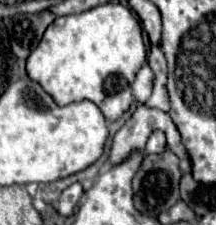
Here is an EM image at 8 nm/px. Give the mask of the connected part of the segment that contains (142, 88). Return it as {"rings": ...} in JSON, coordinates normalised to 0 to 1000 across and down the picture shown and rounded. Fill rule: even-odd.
{"rings":[[[671,280],[671,289],[644,307],[644,324],[634,324],[625,360],[616,360],[616,422],[625,422],[625,440],[634,440],[644,458],[671,458],[671,449],[690,440],[699,396],[708,396],[708,316],[699,316],[690,289]]]}

